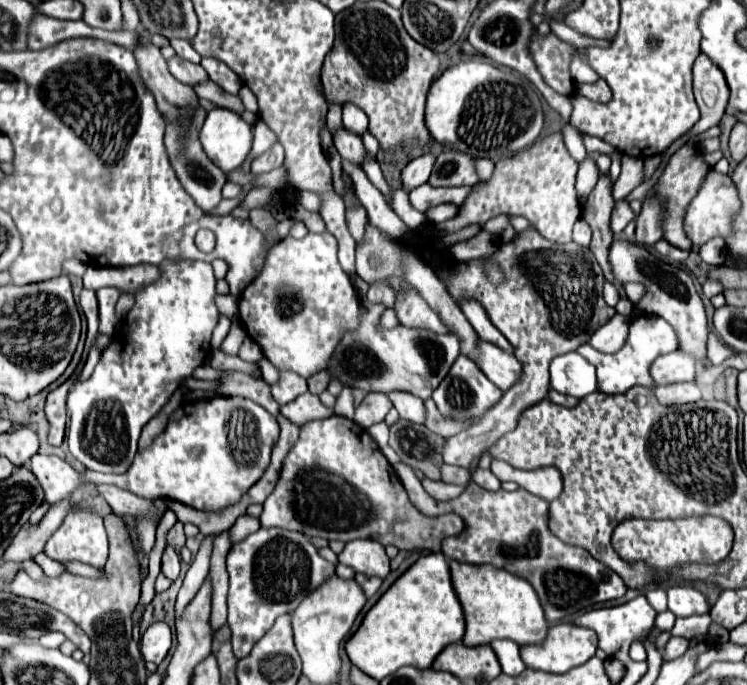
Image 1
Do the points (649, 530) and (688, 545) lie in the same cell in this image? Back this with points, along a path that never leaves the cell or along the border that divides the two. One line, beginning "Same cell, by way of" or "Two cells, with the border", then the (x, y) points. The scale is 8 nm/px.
Same cell, by way of (668, 537)

